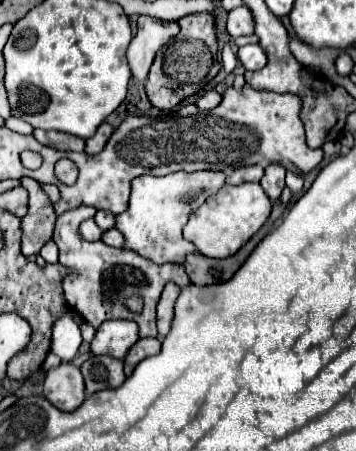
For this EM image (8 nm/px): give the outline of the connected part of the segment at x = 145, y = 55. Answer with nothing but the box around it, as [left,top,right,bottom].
[128,17,180,81]

